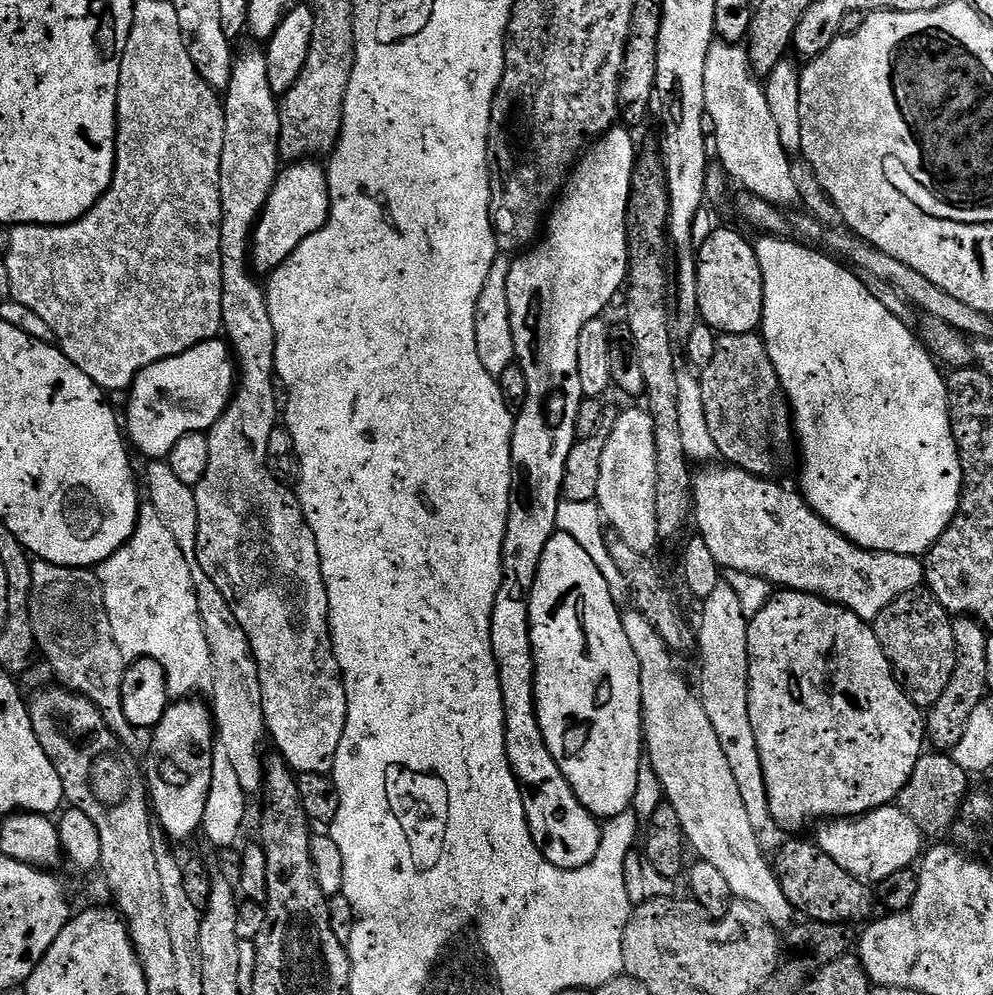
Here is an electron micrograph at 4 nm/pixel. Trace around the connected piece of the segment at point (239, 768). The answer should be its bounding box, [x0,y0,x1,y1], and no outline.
[142,463,266,794]

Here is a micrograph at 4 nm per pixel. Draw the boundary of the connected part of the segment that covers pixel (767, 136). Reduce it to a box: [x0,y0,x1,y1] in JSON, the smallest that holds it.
[704,43,800,208]

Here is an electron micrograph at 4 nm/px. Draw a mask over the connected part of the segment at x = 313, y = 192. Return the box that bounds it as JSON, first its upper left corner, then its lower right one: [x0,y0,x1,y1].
[250,159,331,274]

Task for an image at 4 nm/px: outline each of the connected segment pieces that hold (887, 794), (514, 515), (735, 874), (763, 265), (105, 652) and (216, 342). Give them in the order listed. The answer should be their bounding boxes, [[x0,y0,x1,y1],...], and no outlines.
[[748,590,926,834],[490,126,638,870],[624,611,794,930],[754,234,964,557],[30,559,140,750],[126,338,238,458]]

